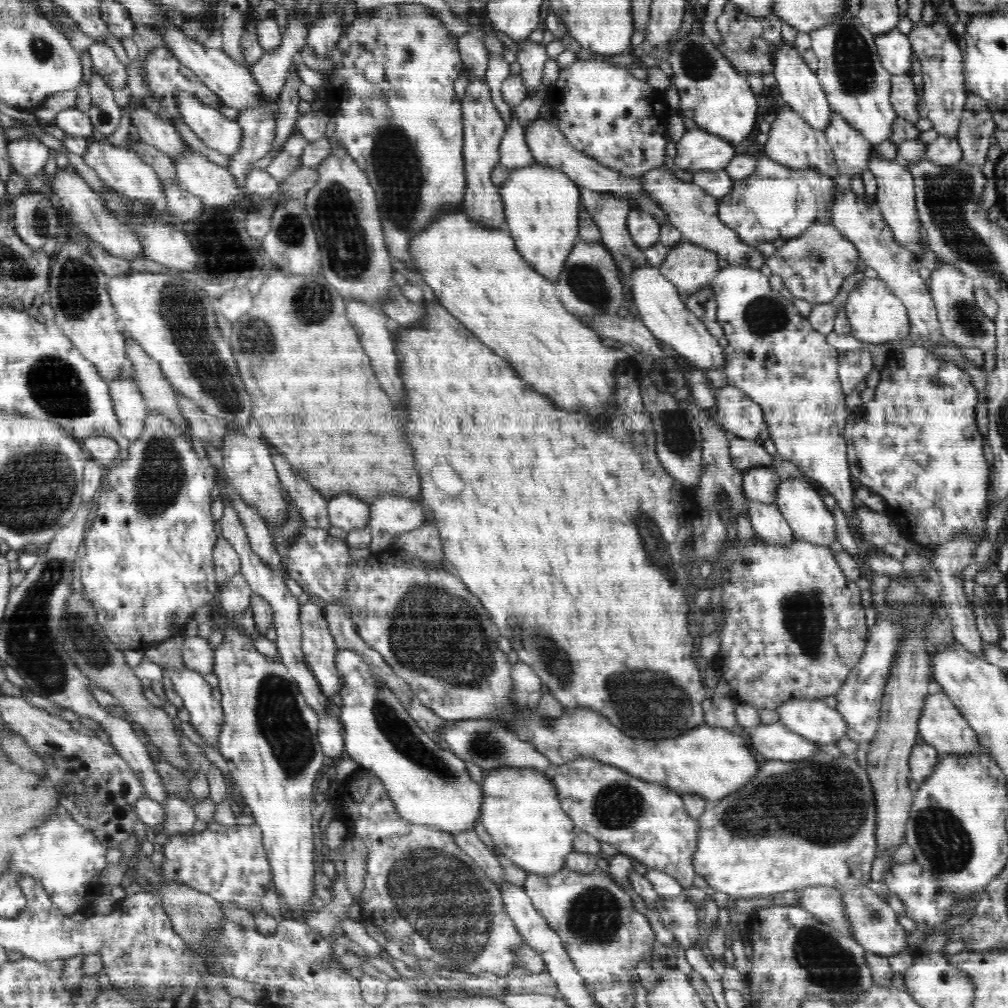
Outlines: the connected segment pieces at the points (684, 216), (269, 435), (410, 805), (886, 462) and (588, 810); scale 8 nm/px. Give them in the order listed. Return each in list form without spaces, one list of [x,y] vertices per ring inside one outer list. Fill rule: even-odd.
[[[664,167],[652,169],[640,175],[639,180],[644,187],[644,193],[647,193],[648,198],[655,200],[660,205],[660,208],[666,213],[666,222],[682,234],[684,242],[694,243],[708,251],[713,251],[720,258],[727,260],[729,265],[765,270],[767,260],[757,248],[742,242],[736,231],[720,222],[718,217],[720,200],[707,194],[697,184],[674,177]]]
[[[278,269],[271,275],[264,277],[263,285],[259,292],[253,296],[253,307],[233,326],[232,337],[228,340],[239,370],[239,375],[244,380],[245,389],[252,397],[253,417],[261,430],[263,442],[276,447],[290,462],[290,466],[324,498],[330,500],[340,492],[350,492],[365,503],[371,505],[380,495],[396,495],[408,498],[418,498],[421,486],[418,474],[414,472],[414,456],[408,448],[408,440],[402,430],[402,412],[392,406],[388,394],[380,388],[374,370],[370,368],[371,360],[361,345],[356,330],[348,321],[346,303],[342,295],[320,274],[295,275],[286,270]]]
[[[338,649],[335,656],[336,671],[340,672],[342,688],[335,708],[344,728],[344,758],[371,770],[384,783],[388,797],[402,819],[412,824],[430,825],[441,831],[456,834],[472,829],[479,820],[484,793],[481,783],[475,783],[468,775],[464,760],[445,745],[430,740],[416,721],[408,715],[400,700],[388,688],[386,682],[374,671],[362,655],[355,650]]]
[[[918,344],[893,348],[879,373],[880,381],[875,388],[874,398],[852,413],[844,429],[852,479],[861,482],[862,486],[868,486],[871,492],[885,500],[884,512],[915,543],[935,548],[966,533],[977,548],[984,540],[985,512],[990,506],[991,466],[984,457],[986,440],[982,440],[976,428],[976,404],[979,398],[972,378],[956,364],[944,361]]]
[[[576,758],[554,768],[552,776],[558,791],[561,808],[575,824],[577,831],[588,832],[596,840],[613,844],[618,853],[627,854],[647,869],[653,868],[673,876],[683,887],[692,887],[696,871],[692,856],[698,846],[698,819],[686,811],[681,794],[667,786],[646,782],[636,778],[617,766],[602,764],[593,758]]]

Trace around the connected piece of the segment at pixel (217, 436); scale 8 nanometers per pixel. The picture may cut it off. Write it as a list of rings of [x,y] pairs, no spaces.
[[[175,391],[177,403],[181,415],[189,422],[191,434],[198,437],[205,443],[210,443],[214,447],[223,445],[223,436],[227,433],[227,428],[220,418],[206,414],[200,407],[192,403],[188,397]]]

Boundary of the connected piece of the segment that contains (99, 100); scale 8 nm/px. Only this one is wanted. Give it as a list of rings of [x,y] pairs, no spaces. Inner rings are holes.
[[[92,71],[88,88],[91,96],[89,117],[94,128],[108,137],[120,126],[122,109],[114,101],[112,87],[108,86],[98,71]]]

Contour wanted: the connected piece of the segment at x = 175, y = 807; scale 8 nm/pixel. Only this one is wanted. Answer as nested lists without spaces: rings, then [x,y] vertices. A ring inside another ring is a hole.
[[[168,794],[165,811],[164,824],[162,830],[169,837],[183,836],[192,833],[192,826],[198,822],[194,808],[187,804],[185,800]]]

